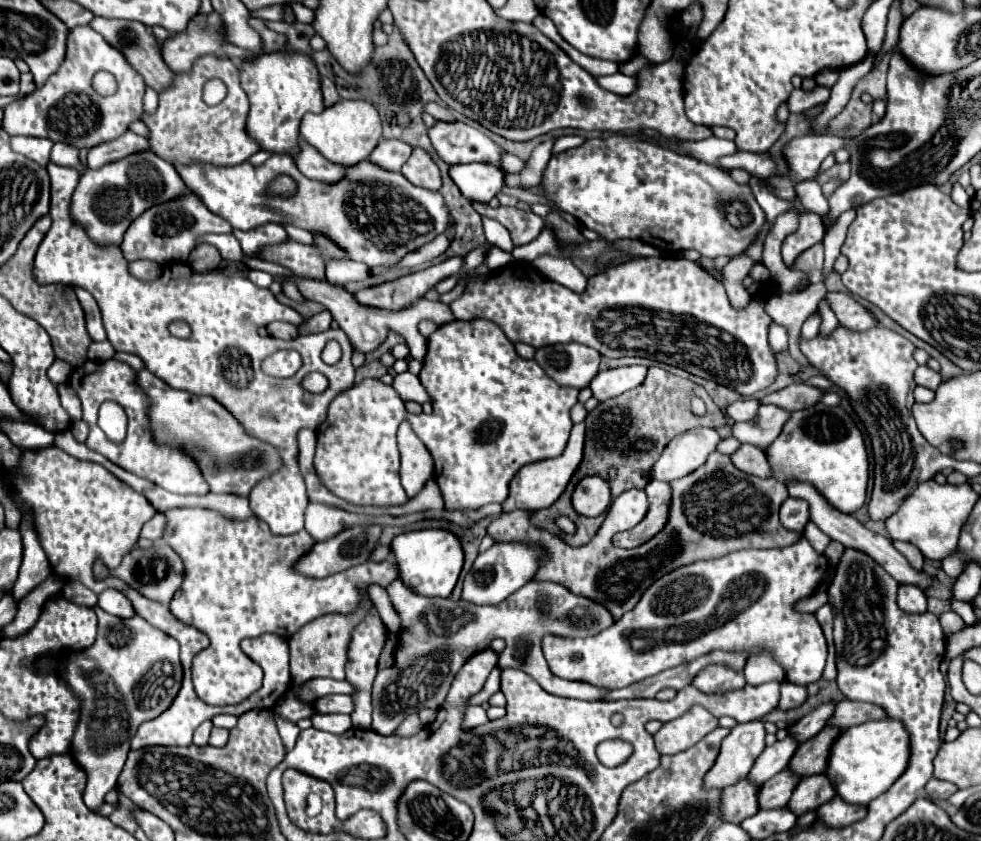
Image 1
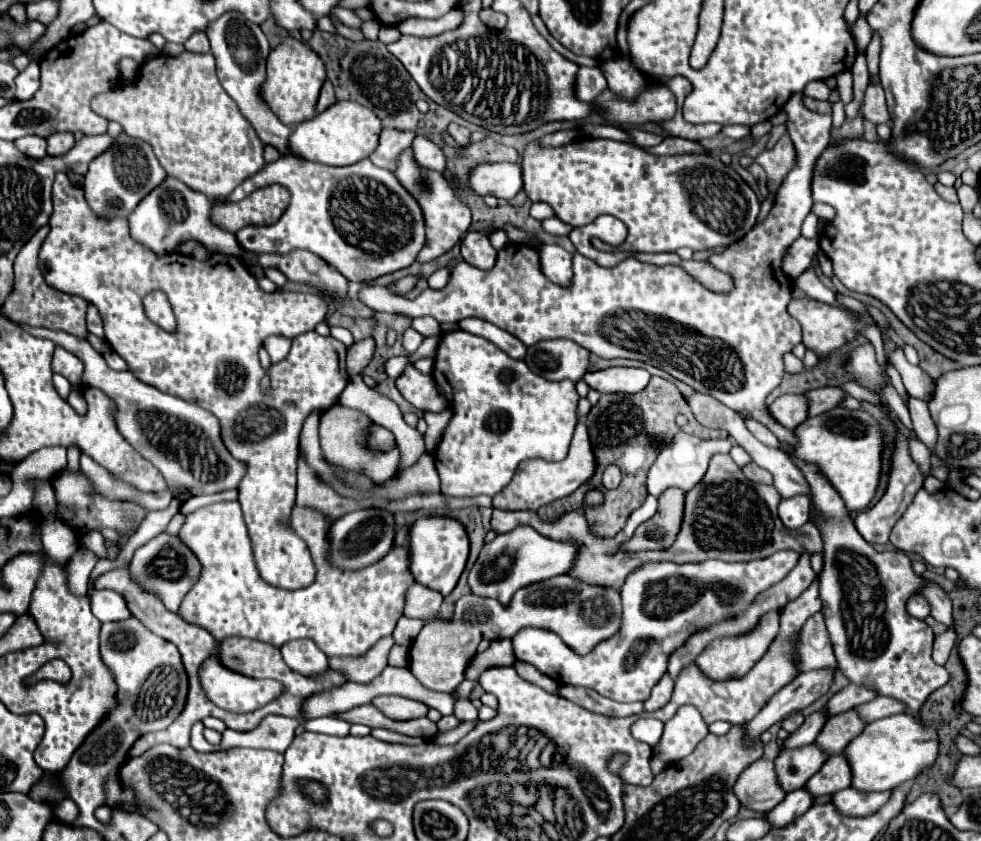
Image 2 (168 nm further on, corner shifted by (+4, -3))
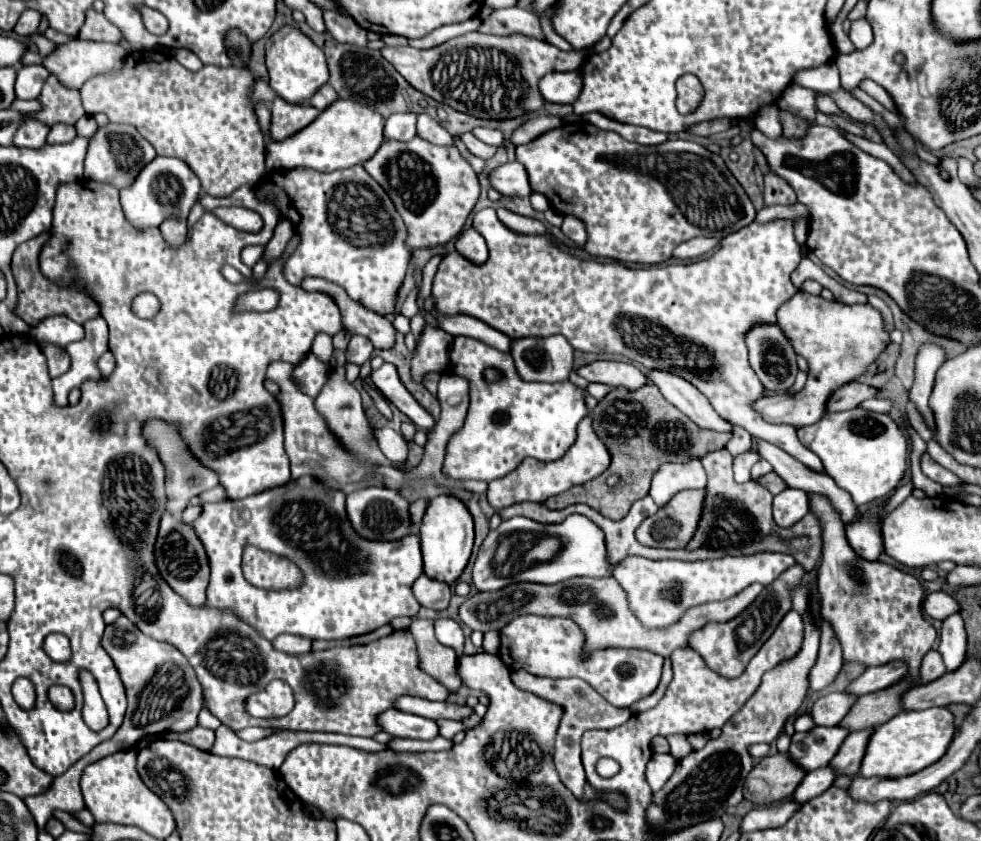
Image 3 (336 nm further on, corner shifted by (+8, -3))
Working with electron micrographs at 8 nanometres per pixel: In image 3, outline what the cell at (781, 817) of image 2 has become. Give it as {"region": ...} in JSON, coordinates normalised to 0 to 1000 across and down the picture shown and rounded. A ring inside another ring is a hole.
{"region":[[[845,911],[825,918],[819,925],[819,930],[812,935],[812,939],[808,942],[808,954],[812,954],[814,958],[825,954],[827,949],[839,944],[849,932],[849,927],[851,927],[851,920],[849,920],[849,916]]]}

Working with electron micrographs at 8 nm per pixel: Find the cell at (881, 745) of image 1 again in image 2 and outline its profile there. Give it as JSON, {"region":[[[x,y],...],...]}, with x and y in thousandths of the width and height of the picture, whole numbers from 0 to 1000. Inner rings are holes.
{"region":[[[914,849],[886,859],[880,873],[867,880],[861,897],[870,918],[870,937],[880,942],[910,939],[927,932],[937,918],[951,911],[957,897],[957,875],[951,861],[941,861],[929,849]]]}

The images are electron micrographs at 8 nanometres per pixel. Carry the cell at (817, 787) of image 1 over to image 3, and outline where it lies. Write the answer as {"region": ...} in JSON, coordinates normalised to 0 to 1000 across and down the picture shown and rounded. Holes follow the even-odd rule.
{"region":[[[878,868],[878,870],[867,870],[859,880],[855,894],[845,906],[845,911],[849,911],[853,923],[872,923],[876,918],[878,901],[882,897],[882,887],[884,887],[886,875],[888,875],[888,868]]]}

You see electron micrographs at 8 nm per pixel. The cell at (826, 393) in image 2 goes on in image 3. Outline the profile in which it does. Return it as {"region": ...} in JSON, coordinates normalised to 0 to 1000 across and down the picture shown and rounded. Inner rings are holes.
{"region":[[[865,454],[859,457],[855,464],[851,464],[851,468],[845,471],[843,476],[843,490],[857,490],[857,488],[867,488],[872,483],[876,483],[876,478],[890,473],[894,468],[892,461],[876,457],[876,454]]]}

